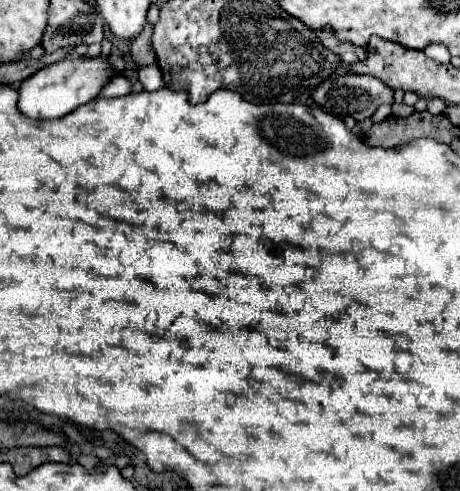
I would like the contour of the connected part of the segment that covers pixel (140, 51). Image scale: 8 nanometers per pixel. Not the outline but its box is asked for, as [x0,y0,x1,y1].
[130,24,156,64]

